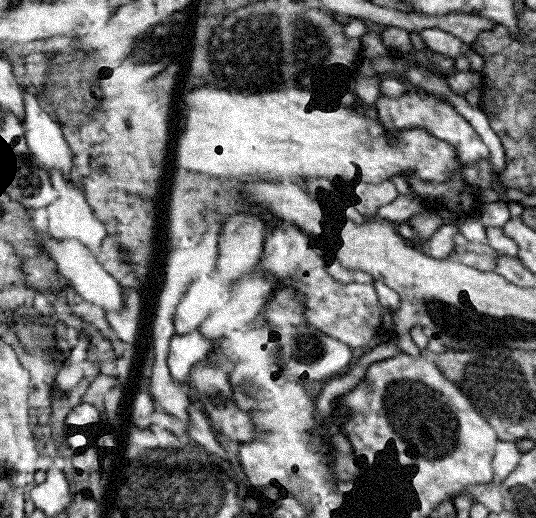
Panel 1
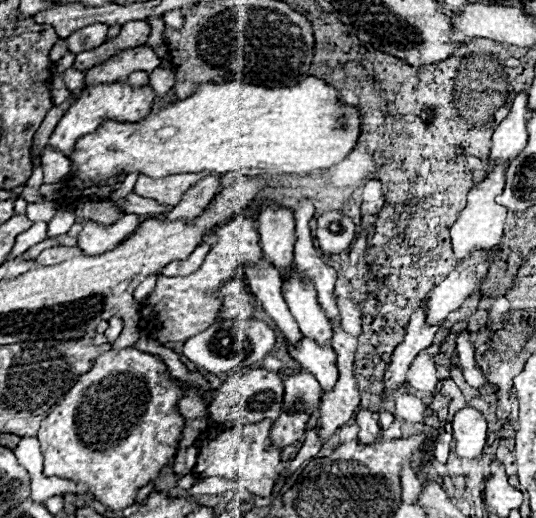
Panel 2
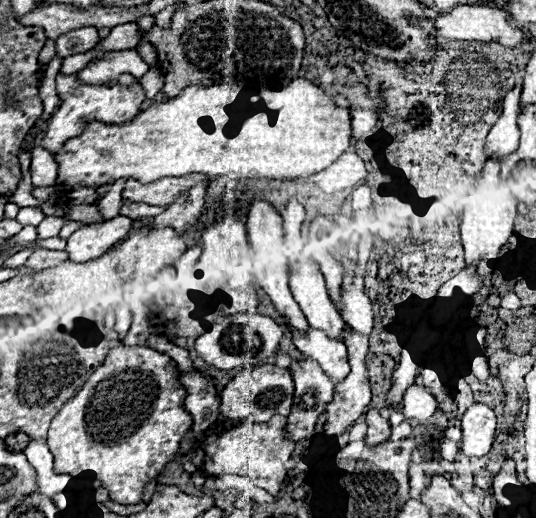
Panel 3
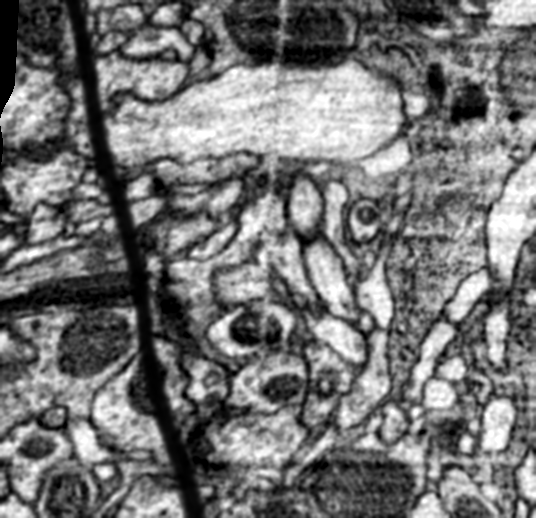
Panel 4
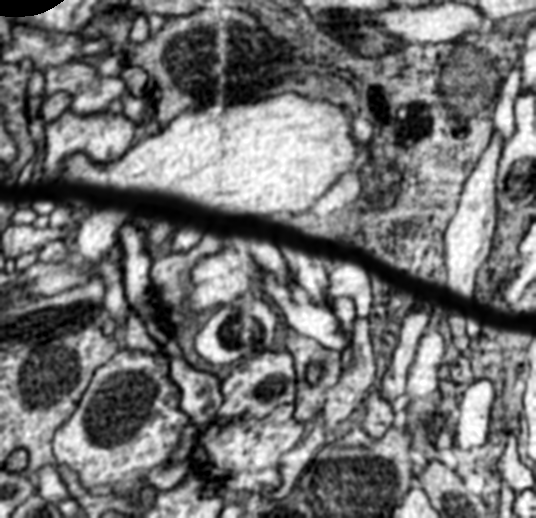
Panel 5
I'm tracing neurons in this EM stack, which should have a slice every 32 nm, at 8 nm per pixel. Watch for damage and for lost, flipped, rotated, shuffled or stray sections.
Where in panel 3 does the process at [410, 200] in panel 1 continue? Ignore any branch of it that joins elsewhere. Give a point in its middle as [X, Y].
[133, 210]

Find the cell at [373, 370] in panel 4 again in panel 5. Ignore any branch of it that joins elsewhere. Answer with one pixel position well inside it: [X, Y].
[343, 399]

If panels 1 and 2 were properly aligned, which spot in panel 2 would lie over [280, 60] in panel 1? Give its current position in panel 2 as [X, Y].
[246, 55]

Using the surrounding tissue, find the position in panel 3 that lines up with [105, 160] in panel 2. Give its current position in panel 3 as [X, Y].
[95, 163]

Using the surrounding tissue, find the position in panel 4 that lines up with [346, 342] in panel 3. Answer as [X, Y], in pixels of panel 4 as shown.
[364, 332]

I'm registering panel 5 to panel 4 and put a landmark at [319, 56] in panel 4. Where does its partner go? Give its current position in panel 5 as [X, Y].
[260, 91]

